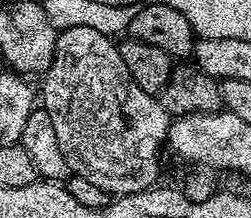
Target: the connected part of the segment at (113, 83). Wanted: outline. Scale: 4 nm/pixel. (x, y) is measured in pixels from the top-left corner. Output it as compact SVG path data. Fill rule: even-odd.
M73 27L72 29L57 32L55 57L50 67L44 72L42 80L44 81L42 87L40 83L40 103L48 113L48 117L52 117L52 126L56 128L56 137L60 140L60 153L64 153L64 161L73 174L84 177L84 181L92 181L92 185L104 189L112 197L149 191L151 187L159 182L158 170L162 167L162 147L164 151L168 143L172 119L171 116L167 115L161 102L155 96L148 94L144 89L140 89L140 85L136 85L132 73L128 73L128 65L124 65L124 57L120 57L118 43L111 36L96 33L96 29L84 29L83 27Z

